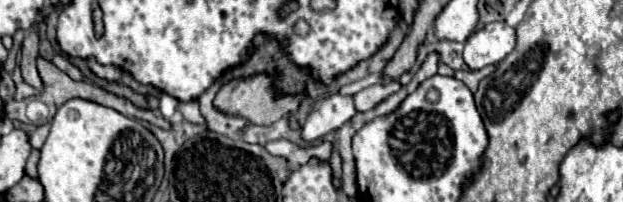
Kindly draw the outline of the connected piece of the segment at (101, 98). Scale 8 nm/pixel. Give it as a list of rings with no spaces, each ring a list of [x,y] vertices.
[[[39,57],[39,59],[37,59],[37,69],[39,69],[39,75],[41,75],[43,83],[45,83],[45,91],[41,93],[41,101],[49,107],[51,115],[55,115],[57,107],[61,107],[63,103],[67,103],[69,99],[81,97],[81,99],[87,99],[87,101],[93,101],[93,103],[99,103],[99,105],[105,105],[105,107],[113,107],[115,111],[123,113],[125,117],[145,119],[145,121],[149,121],[149,123],[153,123],[153,125],[157,125],[157,127],[161,127],[161,129],[169,129],[169,127],[171,127],[171,121],[169,121],[169,119],[165,119],[163,115],[157,115],[153,109],[139,109],[139,107],[135,107],[131,101],[127,101],[127,99],[123,99],[123,97],[117,97],[117,95],[113,95],[113,93],[109,93],[109,91],[105,91],[105,89],[101,89],[101,87],[93,85],[93,83],[73,81],[73,79],[71,79],[65,71],[57,69],[51,61],[45,61],[45,59],[41,59],[41,57]]]

